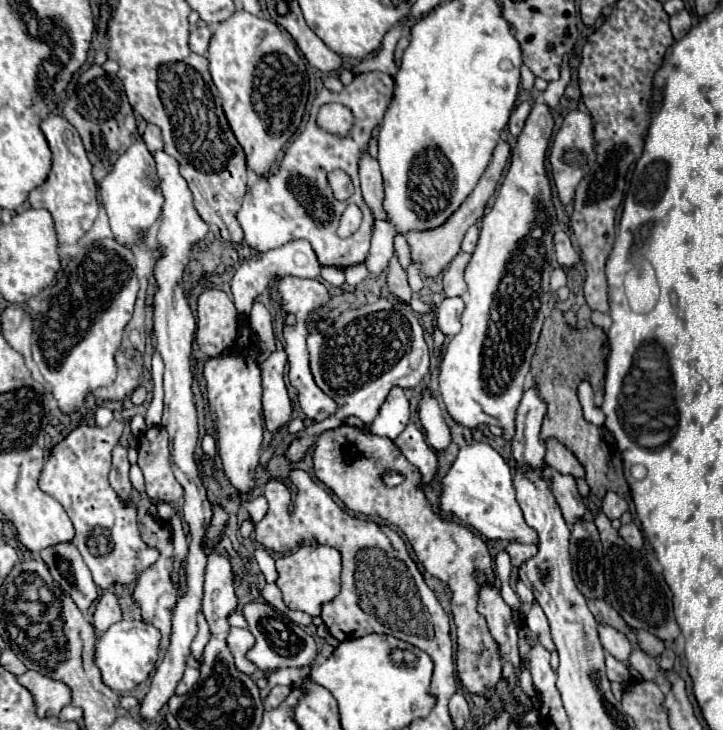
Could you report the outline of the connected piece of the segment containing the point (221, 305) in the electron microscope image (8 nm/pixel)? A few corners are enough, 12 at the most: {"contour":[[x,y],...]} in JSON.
{"contour":[[226,292],[198,296],[196,342],[208,356],[226,352],[238,312]]}

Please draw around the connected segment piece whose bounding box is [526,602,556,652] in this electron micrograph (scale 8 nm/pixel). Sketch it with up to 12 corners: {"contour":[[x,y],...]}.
{"contour":[[532,604],[526,614],[532,634],[546,650],[556,650],[550,638],[550,626],[540,604]]}

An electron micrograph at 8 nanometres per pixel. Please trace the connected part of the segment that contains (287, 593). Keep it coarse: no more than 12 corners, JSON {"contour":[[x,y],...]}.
{"contour":[[306,544],[276,558],[290,610],[320,616],[340,592],[341,555]]}

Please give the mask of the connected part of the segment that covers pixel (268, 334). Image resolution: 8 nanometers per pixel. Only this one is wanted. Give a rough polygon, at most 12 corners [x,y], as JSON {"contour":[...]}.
{"contour":[[254,302],[250,326],[258,334],[258,362],[274,352],[272,314]]}

